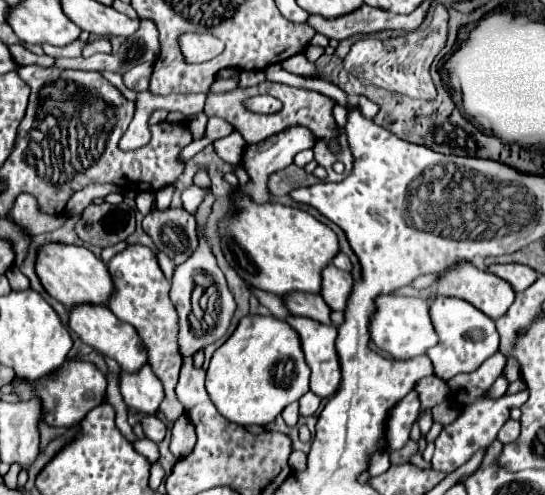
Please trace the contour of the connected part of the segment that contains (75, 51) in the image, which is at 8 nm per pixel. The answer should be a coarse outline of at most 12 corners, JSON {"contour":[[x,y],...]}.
{"contour":[[75,41],[65,47],[41,45],[51,57],[81,57],[89,41]]}

